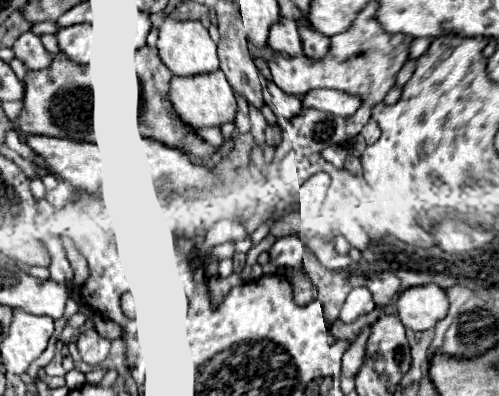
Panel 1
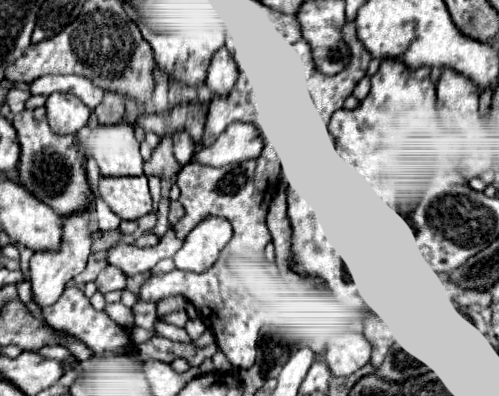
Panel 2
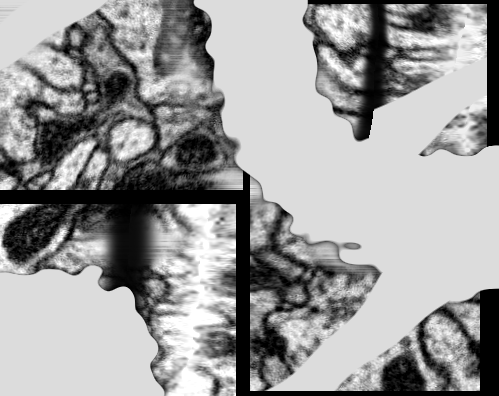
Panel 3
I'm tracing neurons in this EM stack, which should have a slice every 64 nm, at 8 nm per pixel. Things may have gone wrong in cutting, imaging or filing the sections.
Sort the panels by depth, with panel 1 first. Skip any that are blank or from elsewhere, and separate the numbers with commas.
1, 2, 3

